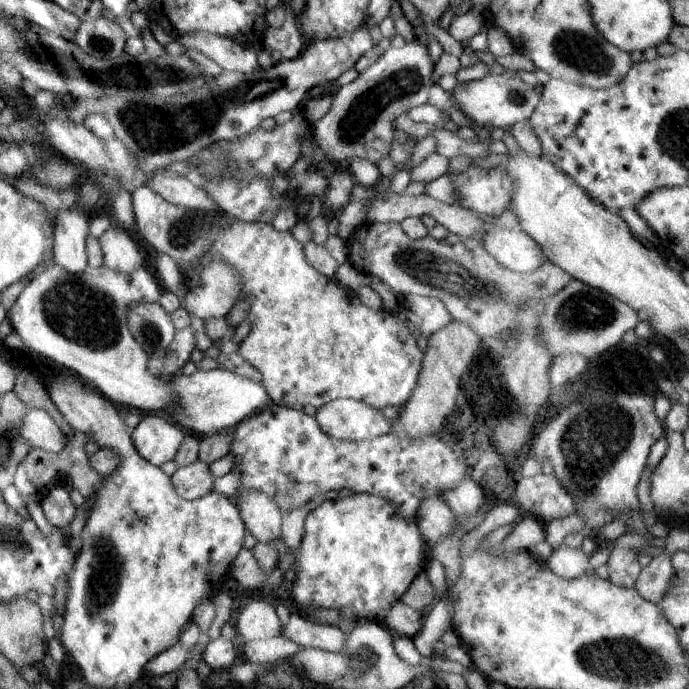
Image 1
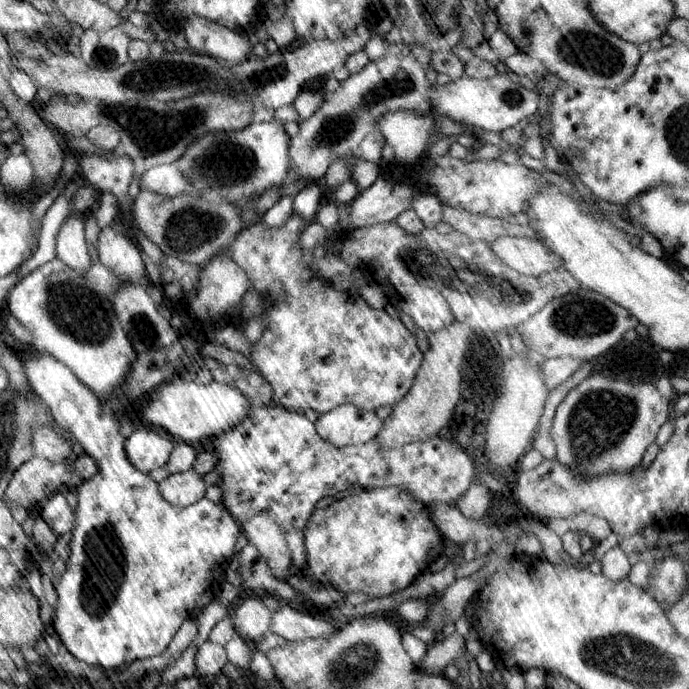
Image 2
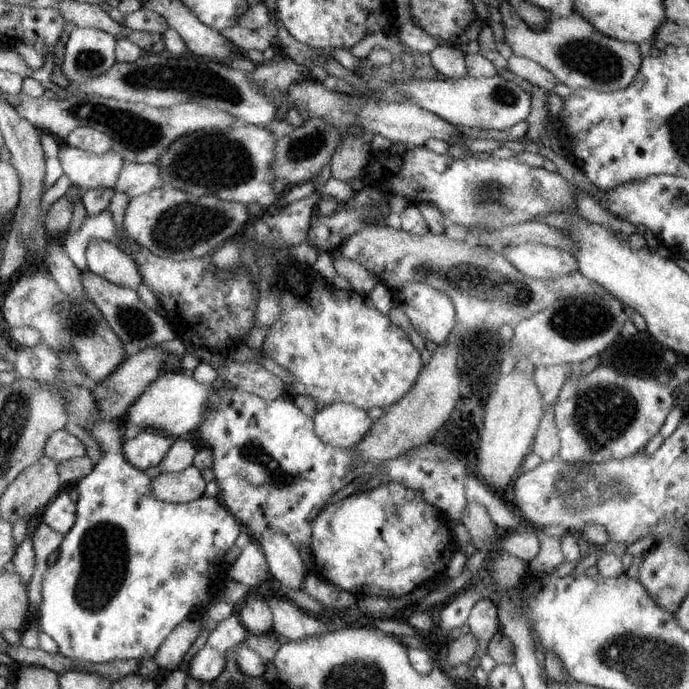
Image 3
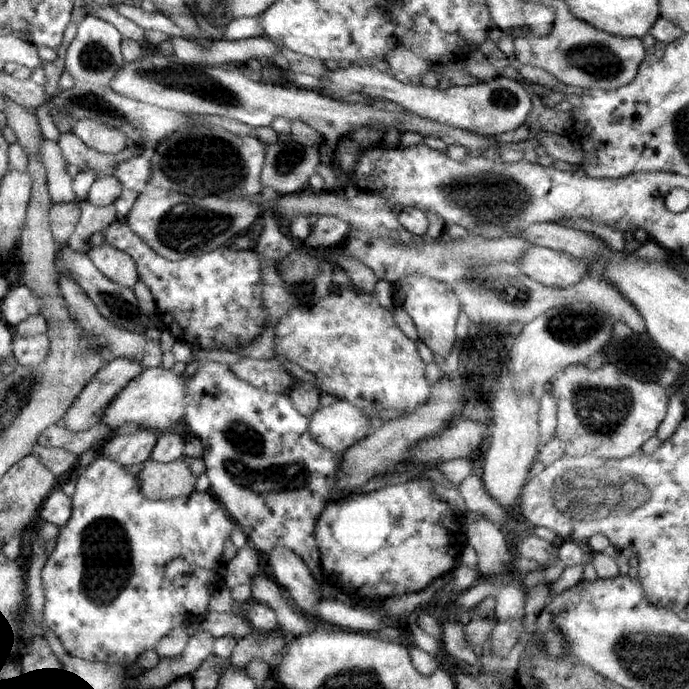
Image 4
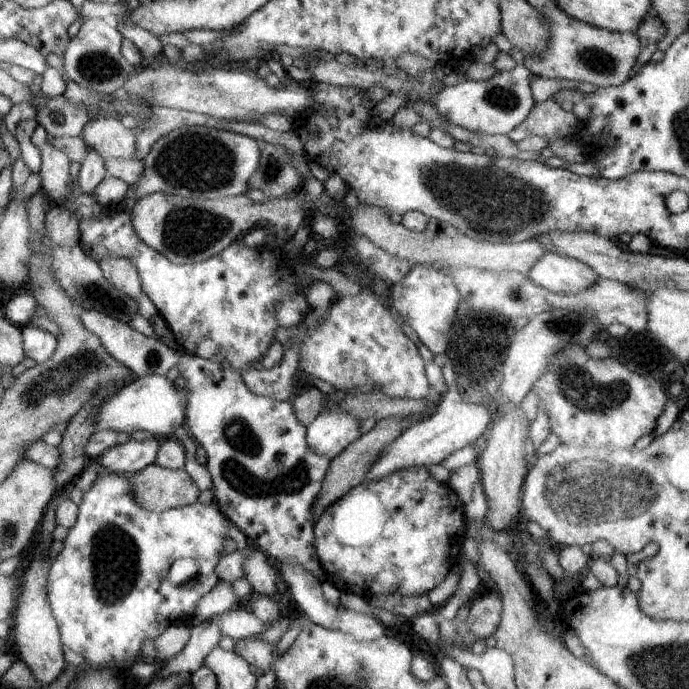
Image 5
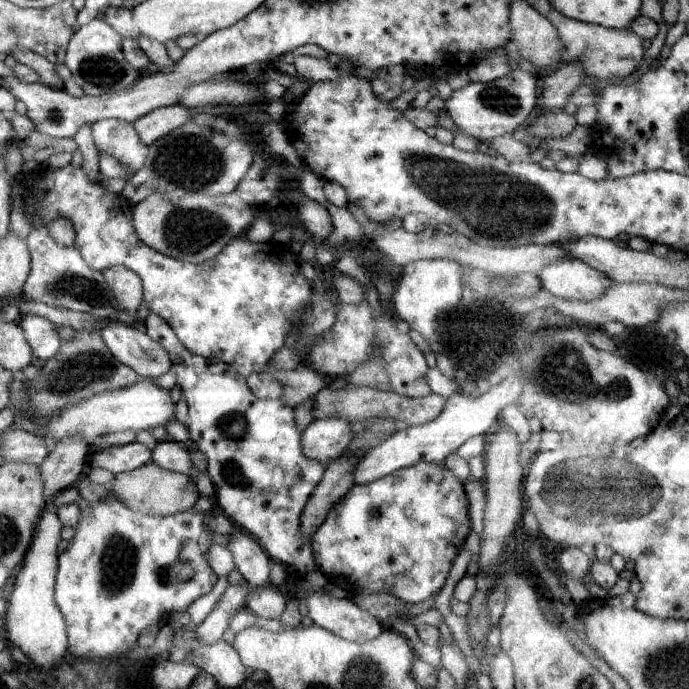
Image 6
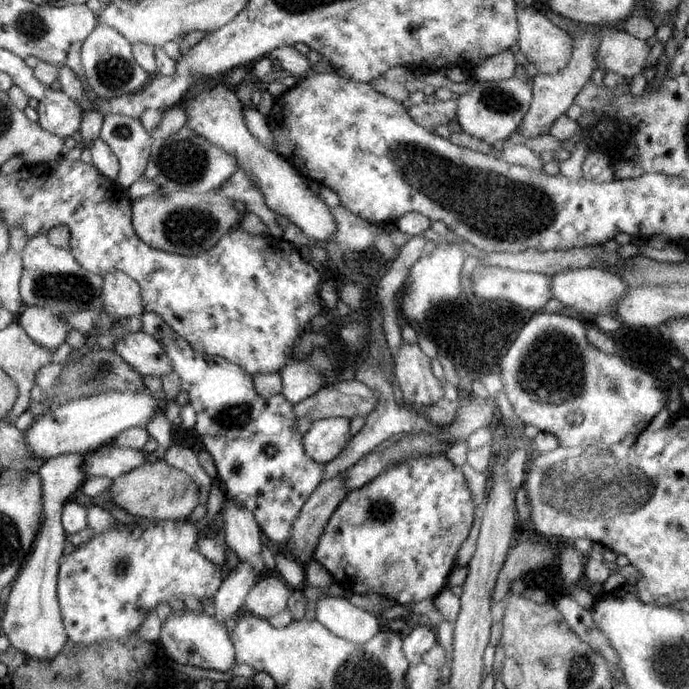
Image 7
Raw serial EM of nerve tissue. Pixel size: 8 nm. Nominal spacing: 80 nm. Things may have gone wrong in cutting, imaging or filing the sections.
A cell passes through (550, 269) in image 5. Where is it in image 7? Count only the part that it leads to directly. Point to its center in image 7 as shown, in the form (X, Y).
(592, 293)

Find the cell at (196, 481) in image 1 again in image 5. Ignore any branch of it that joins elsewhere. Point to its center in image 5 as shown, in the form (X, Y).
(159, 489)

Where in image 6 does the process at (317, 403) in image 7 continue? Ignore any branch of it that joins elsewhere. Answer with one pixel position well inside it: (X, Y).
(362, 404)

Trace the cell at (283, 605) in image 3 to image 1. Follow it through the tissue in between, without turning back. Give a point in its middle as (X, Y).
(325, 637)

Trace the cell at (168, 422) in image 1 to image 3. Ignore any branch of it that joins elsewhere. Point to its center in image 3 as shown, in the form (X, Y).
(147, 451)

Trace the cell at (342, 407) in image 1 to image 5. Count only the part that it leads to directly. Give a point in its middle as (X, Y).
(330, 434)

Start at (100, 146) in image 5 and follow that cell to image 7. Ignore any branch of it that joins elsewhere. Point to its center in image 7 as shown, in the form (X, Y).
(127, 137)

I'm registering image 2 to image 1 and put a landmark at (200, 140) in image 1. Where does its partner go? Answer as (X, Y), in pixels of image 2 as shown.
(201, 137)

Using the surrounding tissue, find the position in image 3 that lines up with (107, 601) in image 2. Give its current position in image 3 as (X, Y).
(102, 600)

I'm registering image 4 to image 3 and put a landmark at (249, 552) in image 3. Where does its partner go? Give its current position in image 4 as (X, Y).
(249, 551)

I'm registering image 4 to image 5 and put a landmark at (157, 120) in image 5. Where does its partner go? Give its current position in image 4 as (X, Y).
(155, 119)

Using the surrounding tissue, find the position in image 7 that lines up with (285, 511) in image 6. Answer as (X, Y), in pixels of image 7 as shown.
(290, 507)

